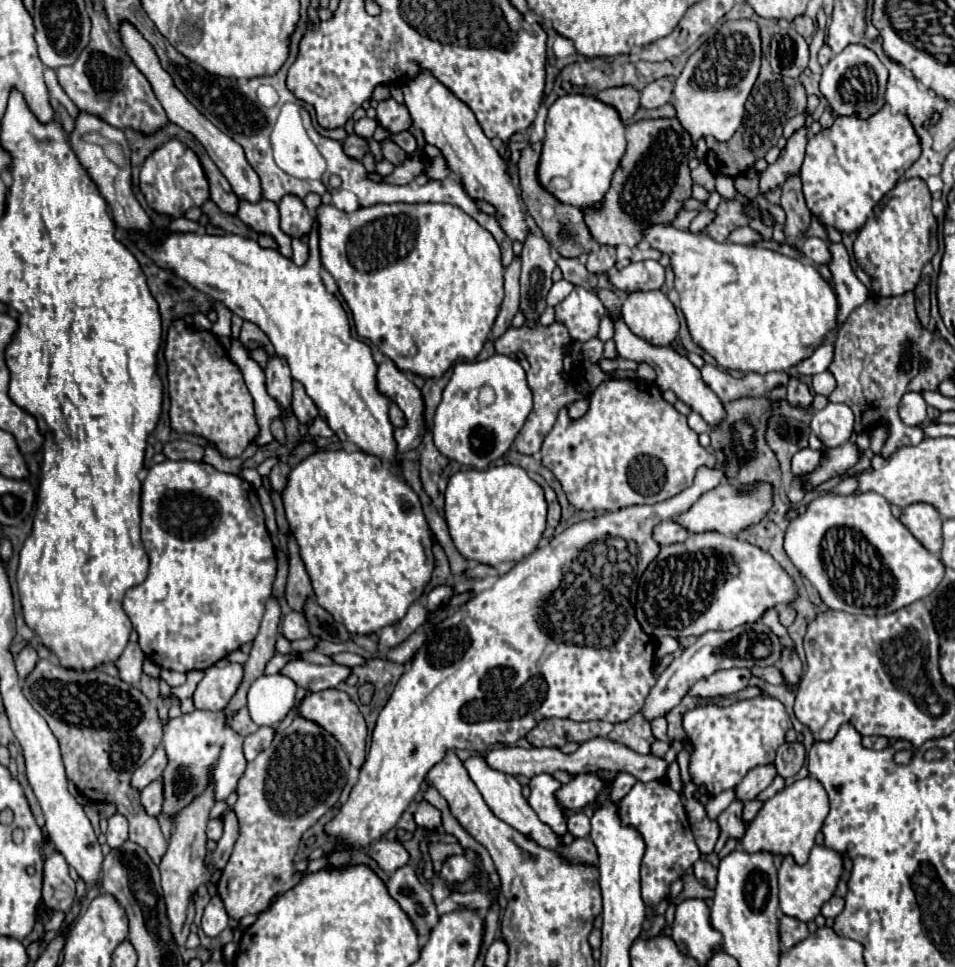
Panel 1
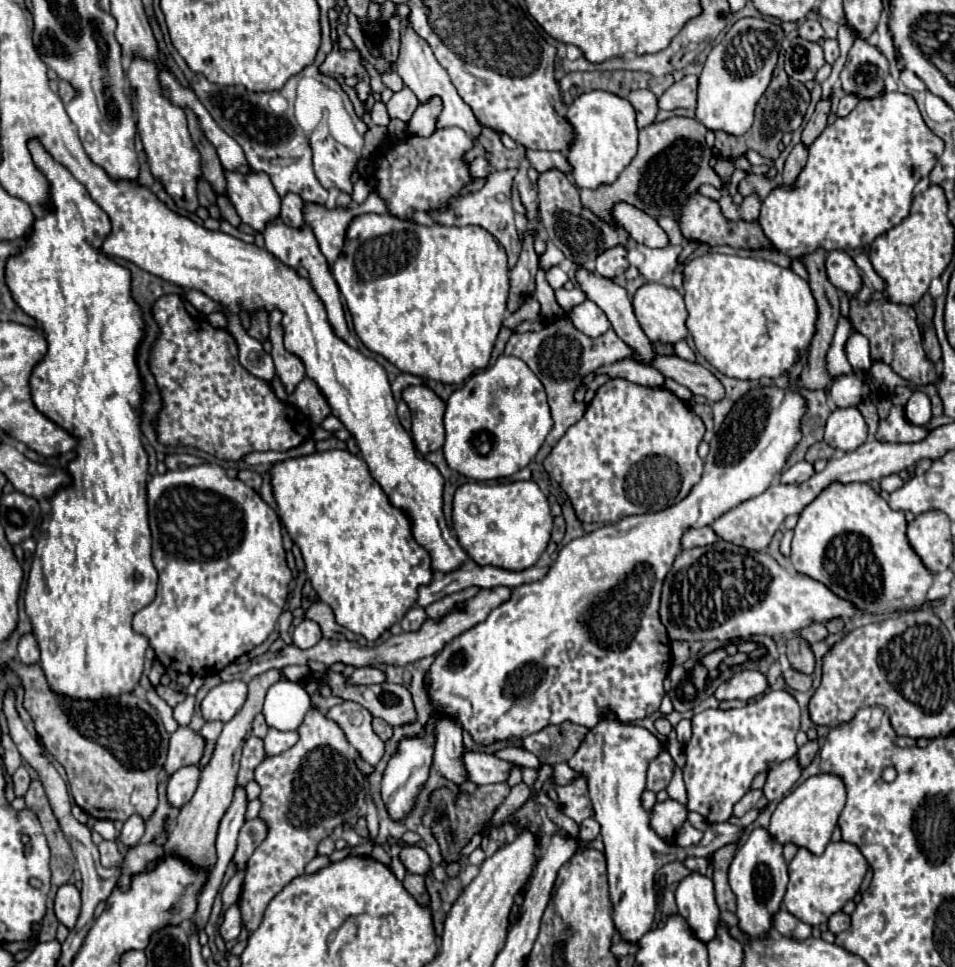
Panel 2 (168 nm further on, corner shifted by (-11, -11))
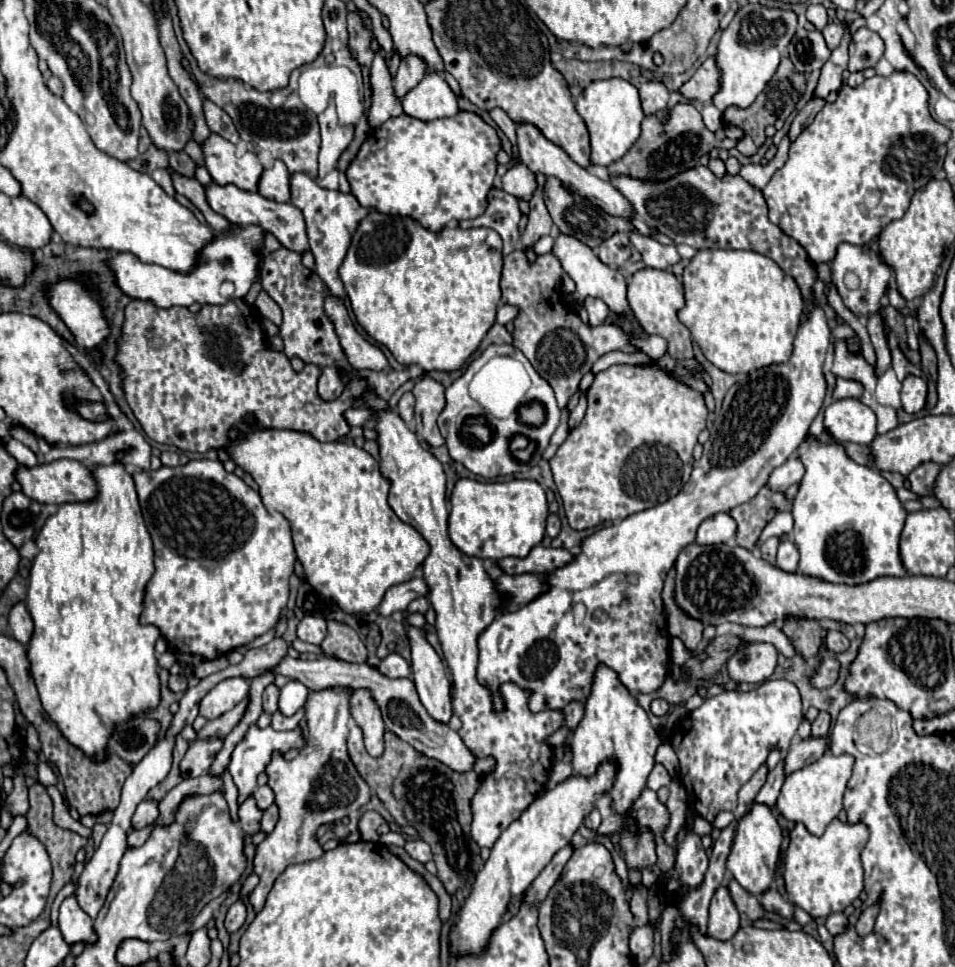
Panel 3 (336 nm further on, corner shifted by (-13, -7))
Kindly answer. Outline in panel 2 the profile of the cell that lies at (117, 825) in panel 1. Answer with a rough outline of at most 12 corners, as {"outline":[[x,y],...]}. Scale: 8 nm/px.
{"outline":[[133,814],[121,830],[121,842],[135,846],[143,832],[145,822]]}

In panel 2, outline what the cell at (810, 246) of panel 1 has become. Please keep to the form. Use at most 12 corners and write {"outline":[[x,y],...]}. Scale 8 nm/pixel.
{"outline":[[843,250],[827,254],[829,282],[859,294],[863,278]]}

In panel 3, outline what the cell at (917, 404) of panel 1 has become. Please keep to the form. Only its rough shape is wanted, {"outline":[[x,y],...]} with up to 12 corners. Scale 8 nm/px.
{"outline":[[907,376],[901,390],[901,408],[917,414],[927,402],[927,382]]}

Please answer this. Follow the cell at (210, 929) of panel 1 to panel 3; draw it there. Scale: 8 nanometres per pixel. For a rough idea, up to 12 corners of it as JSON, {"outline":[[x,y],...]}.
{"outline":[[237,900],[225,918],[229,934],[245,924],[245,904]]}

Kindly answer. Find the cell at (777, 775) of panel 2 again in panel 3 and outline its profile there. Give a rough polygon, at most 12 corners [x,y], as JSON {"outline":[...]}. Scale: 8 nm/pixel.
{"outline":[[825,738],[793,742],[785,756],[785,776],[819,760]]}

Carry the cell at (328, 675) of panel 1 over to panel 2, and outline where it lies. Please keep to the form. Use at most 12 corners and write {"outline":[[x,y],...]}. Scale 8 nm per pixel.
{"outline":[[363,666],[349,676],[351,684],[381,684],[385,672],[377,666]]}

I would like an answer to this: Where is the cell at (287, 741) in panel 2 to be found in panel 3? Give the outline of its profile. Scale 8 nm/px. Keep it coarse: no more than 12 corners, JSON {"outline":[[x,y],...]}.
{"outline":[[299,710],[293,718],[285,718],[275,712],[271,728],[279,732],[295,730],[305,710]]}

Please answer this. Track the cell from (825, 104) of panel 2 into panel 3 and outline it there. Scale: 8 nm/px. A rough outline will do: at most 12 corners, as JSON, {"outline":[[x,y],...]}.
{"outline":[[845,34],[841,46],[821,68],[815,90],[825,100],[843,86],[841,78],[849,60]]}

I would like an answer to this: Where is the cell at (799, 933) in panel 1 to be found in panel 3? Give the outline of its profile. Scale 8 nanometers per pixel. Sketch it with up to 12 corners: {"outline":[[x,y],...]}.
{"outline":[[775,888],[761,896],[767,912],[777,912],[793,920],[795,906],[787,902]]}

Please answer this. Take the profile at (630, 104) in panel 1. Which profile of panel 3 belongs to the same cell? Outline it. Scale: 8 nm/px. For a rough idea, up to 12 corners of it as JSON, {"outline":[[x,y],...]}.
{"outline":[[661,82],[641,84],[645,116],[663,110],[669,92]]}

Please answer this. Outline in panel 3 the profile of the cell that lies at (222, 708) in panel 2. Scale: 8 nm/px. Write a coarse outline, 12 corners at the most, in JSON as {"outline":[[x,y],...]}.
{"outline":[[245,678],[219,682],[201,700],[199,714],[219,718],[247,696]]}

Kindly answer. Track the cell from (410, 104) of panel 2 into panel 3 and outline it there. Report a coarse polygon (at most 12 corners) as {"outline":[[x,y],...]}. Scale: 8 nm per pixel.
{"outline":[[417,56],[403,58],[393,80],[395,96],[423,80],[425,62]]}

